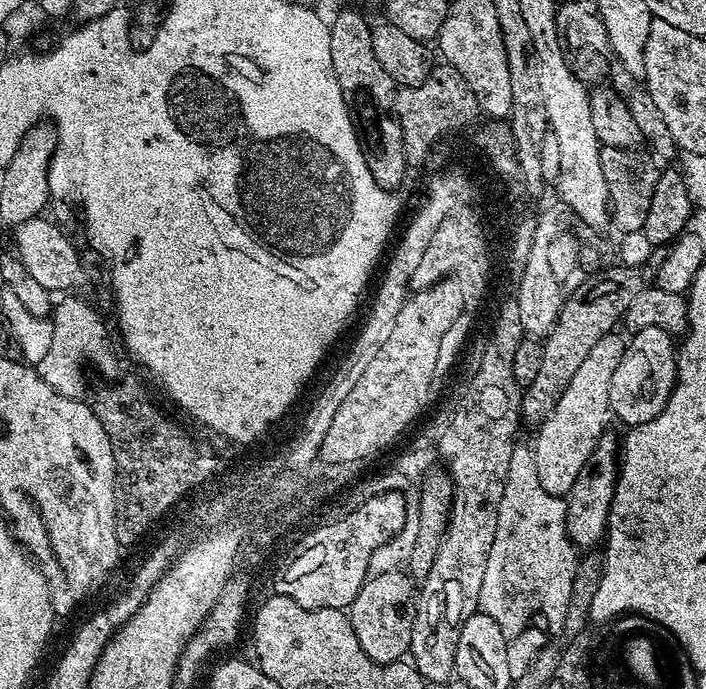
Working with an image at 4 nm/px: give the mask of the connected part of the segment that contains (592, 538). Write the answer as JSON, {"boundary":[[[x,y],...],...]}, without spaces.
{"boundary":[[[606,434],[598,442],[594,454],[586,458],[586,466],[578,473],[574,486],[566,494],[568,506],[568,536],[580,550],[592,550],[605,539],[608,526],[608,511],[616,497],[616,481],[620,475],[622,444],[612,434]]]}

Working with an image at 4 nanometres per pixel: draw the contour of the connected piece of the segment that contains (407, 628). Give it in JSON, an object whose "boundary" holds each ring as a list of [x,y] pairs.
{"boundary":[[[391,570],[376,572],[369,575],[364,585],[358,590],[354,602],[347,609],[348,621],[352,623],[352,632],[356,636],[358,646],[375,664],[394,664],[401,659],[400,656],[409,651],[412,646],[412,614],[414,611],[414,581],[407,571]]]}

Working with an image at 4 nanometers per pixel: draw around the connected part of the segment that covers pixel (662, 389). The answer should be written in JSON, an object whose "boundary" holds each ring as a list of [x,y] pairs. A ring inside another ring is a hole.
{"boundary":[[[641,328],[635,333],[633,340],[624,345],[622,362],[618,362],[618,370],[614,370],[614,378],[610,378],[610,408],[611,411],[626,424],[635,426],[650,422],[666,406],[670,394],[676,388],[678,352],[672,348],[673,337],[662,328]]]}

